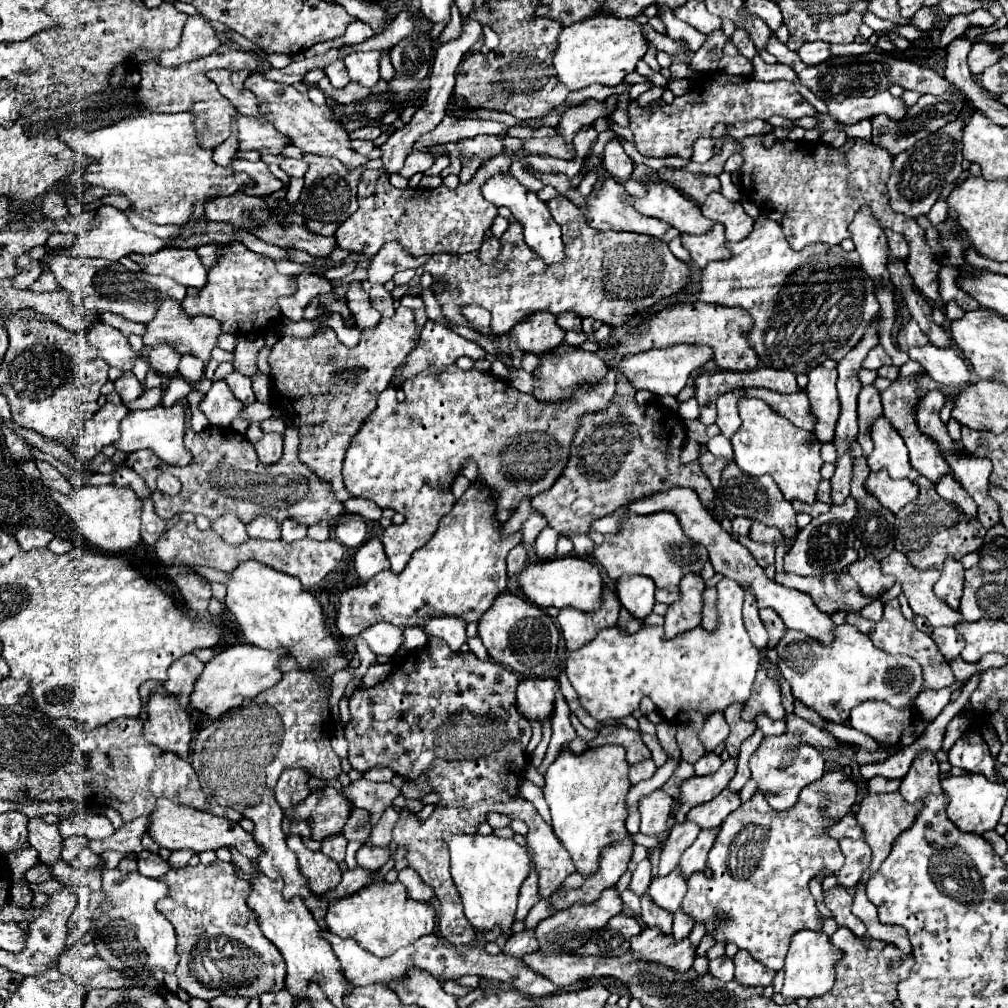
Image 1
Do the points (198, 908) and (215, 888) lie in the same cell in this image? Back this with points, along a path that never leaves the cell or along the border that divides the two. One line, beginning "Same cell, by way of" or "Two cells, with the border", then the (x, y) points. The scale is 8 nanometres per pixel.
Same cell, by way of (200, 904)

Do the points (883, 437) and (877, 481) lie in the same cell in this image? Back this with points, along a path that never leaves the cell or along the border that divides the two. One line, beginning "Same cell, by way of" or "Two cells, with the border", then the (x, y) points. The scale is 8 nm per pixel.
Two cells, with the border (871, 471), (879, 472), (880, 470), (884, 469), (888, 471), (890, 478), (896, 480), (908, 479)

